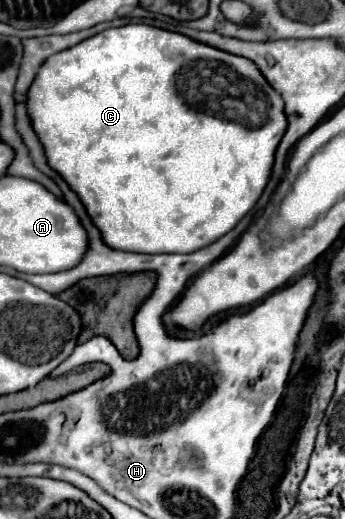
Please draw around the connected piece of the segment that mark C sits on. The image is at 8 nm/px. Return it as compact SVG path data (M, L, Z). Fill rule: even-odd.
M144 23L106 29L70 49L50 55L38 67L34 83L30 85L28 95L26 95L26 111L30 117L32 129L44 147L48 165L58 175L62 175L62 179L70 185L70 189L84 203L86 213L90 215L92 223L98 227L98 231L102 235L102 241L112 249L130 251L130 253L150 253L150 251L192 253L200 247L210 245L212 241L218 241L224 233L234 229L236 223L254 207L254 203L258 201L258 197L262 195L262 191L270 179L276 145L280 143L284 129L286 129L286 117L284 117L282 107L284 107L282 97L268 85L268 81L262 77L262 73L250 59L198 43L186 35L164 31L164 29L158 29L152 25L144 25ZM184 67L192 67L192 71L186 73L184 87L182 87L178 73ZM200 93L204 97L202 103L190 101L190 99L200 97Z

